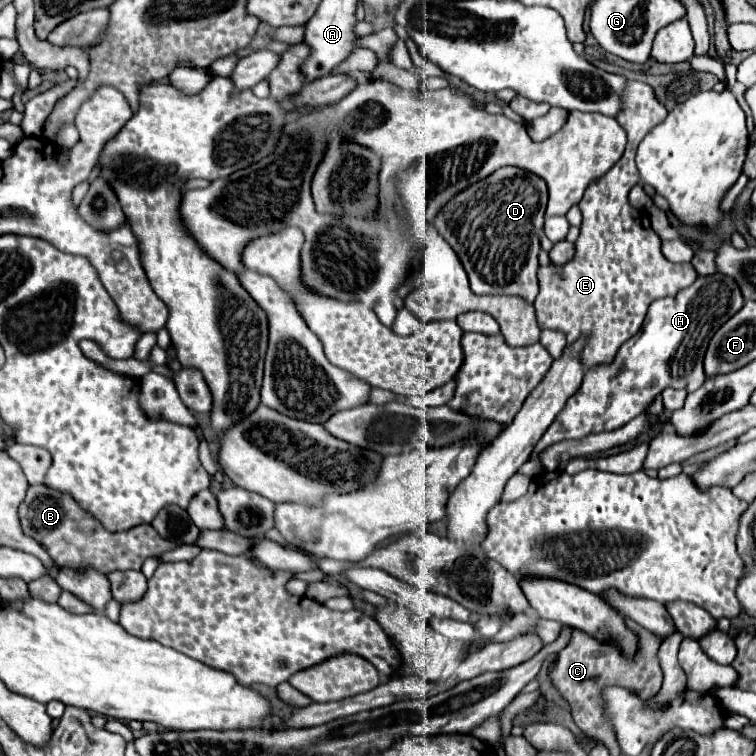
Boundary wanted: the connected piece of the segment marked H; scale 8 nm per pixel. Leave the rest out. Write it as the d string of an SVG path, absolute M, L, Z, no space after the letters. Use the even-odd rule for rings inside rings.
M721 272L699 276L695 284L679 290L675 296L655 300L645 316L641 330L627 340L613 364L597 366L583 378L579 390L567 400L555 422L537 442L531 458L519 468L521 474L535 476L541 470L537 454L549 444L561 440L579 440L589 434L609 432L625 426L631 418L639 416L649 402L667 386L697 390L705 382L703 358L709 340L735 312L745 304L739 284Z

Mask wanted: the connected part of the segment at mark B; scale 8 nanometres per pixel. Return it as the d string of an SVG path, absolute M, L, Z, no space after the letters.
M45 484L29 486L27 496L19 506L19 518L23 532L35 538L59 568L73 568L77 572L85 572L87 568L101 574L109 574L113 570L139 570L143 560L175 548L169 540L161 540L151 524L139 524L115 534L107 532L97 520L93 520L93 516L81 510L69 494L61 494Z

